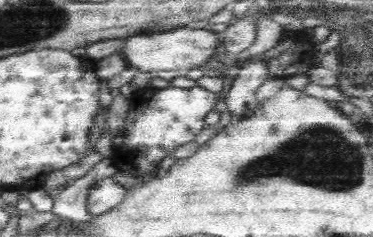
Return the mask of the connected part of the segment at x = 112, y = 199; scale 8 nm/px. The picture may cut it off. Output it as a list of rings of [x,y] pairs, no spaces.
[[[114,176],[99,179],[99,182],[92,185],[88,199],[87,208],[90,215],[94,217],[101,216],[116,208],[124,202],[127,190],[120,186]]]

